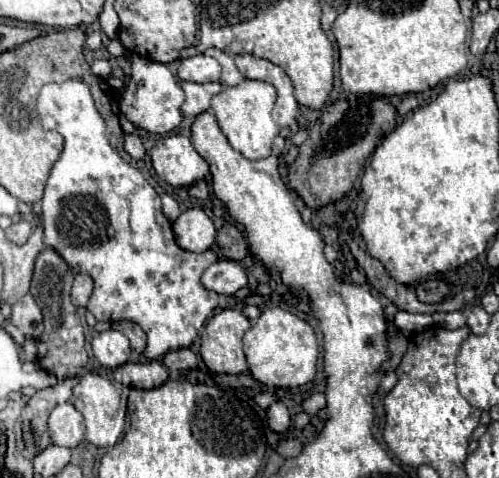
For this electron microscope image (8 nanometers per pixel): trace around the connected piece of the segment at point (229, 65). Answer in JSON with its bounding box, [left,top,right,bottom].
[212,48,244,86]

